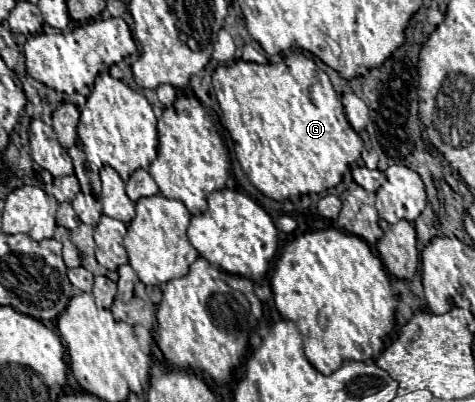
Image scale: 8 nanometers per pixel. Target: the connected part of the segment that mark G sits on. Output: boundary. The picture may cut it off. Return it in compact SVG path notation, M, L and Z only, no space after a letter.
M292 52L292 54L285 54L280 64L254 64L254 62L244 62L244 60L236 60L228 66L220 66L216 68L216 72L212 74L212 84L214 84L214 92L216 92L216 98L218 98L218 104L222 108L222 114L224 114L224 122L226 122L226 128L234 140L234 152L236 152L236 158L240 162L240 166L244 168L244 172L248 174L250 182L268 198L276 200L276 202L286 202L286 200L292 200L292 198L298 198L298 196L304 196L304 194L324 194L326 190L338 186L344 178L344 174L350 170L350 164L354 164L356 160L360 160L360 152L364 150L364 142L362 138L354 132L354 128L348 124L346 120L346 114L344 114L344 106L338 98L338 94L334 92L326 72L322 72L314 60L306 58L304 54L300 52Z

